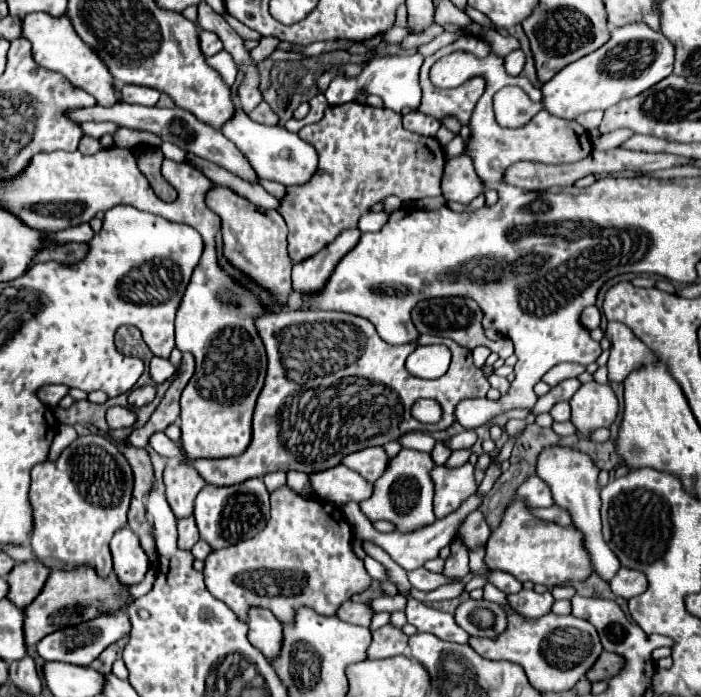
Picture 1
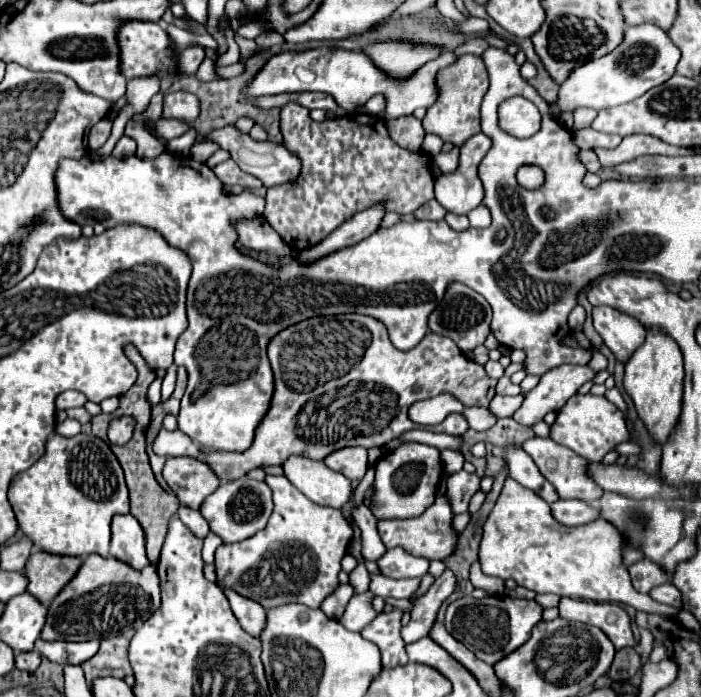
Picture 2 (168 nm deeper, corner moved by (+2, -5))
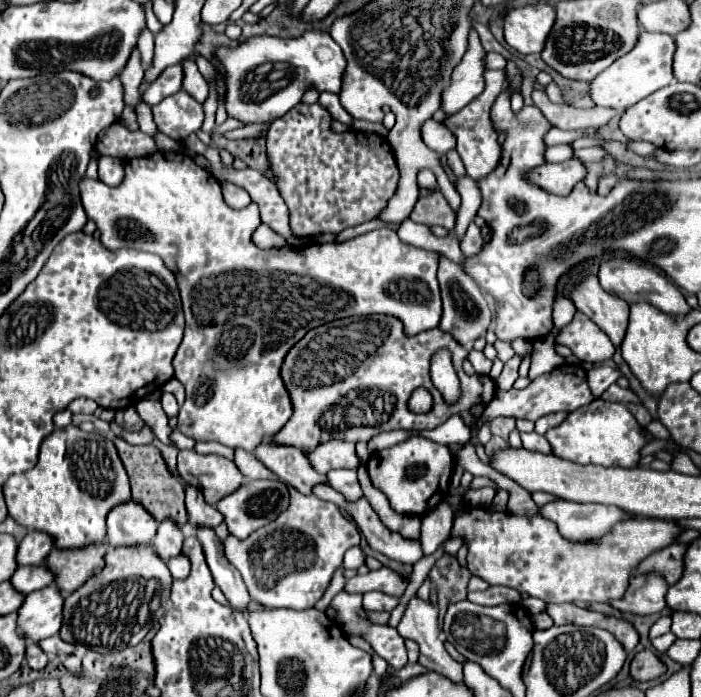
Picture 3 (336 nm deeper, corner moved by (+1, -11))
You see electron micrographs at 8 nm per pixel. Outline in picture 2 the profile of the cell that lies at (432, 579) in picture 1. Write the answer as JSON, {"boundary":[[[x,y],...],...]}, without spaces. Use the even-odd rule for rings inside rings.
{"boundary":[[[370,573],[370,593],[382,599],[408,599],[420,585],[420,579],[388,579],[384,575]]]}

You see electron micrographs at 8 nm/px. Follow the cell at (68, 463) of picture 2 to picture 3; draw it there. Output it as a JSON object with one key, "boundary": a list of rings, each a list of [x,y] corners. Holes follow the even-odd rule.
{"boundary":[[[69,425],[65,429],[55,429],[41,443],[39,463],[27,473],[11,475],[3,487],[3,493],[5,493],[9,515],[27,531],[49,533],[53,537],[55,549],[81,549],[81,547],[105,543],[107,541],[107,531],[105,531],[107,513],[113,507],[127,503],[131,497],[129,479],[115,451],[113,441],[109,437],[103,437],[101,433],[85,433],[77,429],[75,425]]]}

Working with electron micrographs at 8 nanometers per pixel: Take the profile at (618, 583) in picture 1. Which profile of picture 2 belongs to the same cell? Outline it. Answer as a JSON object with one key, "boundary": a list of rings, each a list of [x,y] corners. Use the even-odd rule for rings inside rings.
{"boundary":[[[642,559],[634,565],[630,565],[628,571],[632,577],[634,589],[640,593],[648,593],[652,587],[670,581],[670,575],[664,573],[664,569],[660,569],[660,565],[654,565],[654,561],[648,561],[648,559]]]}

